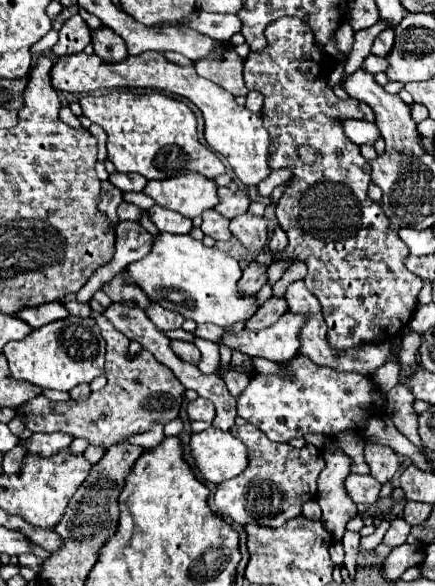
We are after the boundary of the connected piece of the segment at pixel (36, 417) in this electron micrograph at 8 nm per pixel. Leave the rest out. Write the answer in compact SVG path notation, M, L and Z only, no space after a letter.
M93 312L91 316L101 326L101 336L107 342L105 388L91 392L85 402L51 402L45 396L31 398L17 408L17 418L21 418L31 432L67 432L73 438L85 438L89 444L101 448L125 442L135 434L147 432L155 424L167 424L169 420L177 418L185 388L181 382L177 382L173 372L169 372L167 366L157 362L155 356L145 350L131 354L129 338L115 330L99 312Z

